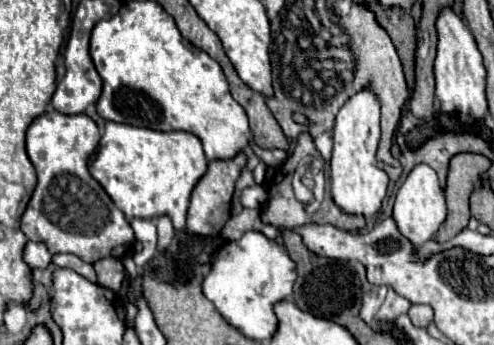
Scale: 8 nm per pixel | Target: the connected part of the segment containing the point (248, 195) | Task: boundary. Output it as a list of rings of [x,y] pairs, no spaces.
[[[253,185],[253,187],[247,187],[247,189],[241,191],[241,203],[247,209],[259,209],[259,207],[263,207],[265,199],[267,199],[267,193],[265,193],[263,185]]]

